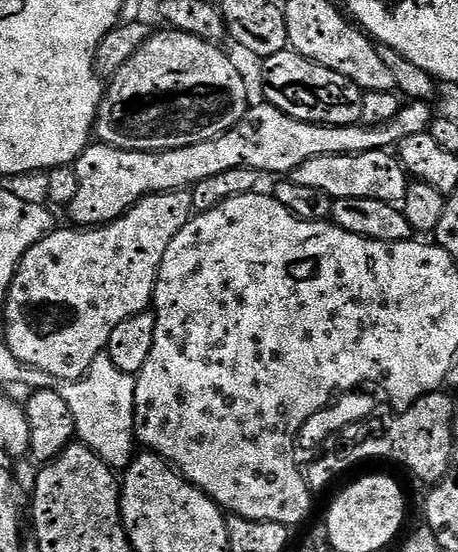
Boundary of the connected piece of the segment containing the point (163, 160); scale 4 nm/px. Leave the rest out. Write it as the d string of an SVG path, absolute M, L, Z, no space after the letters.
M414 100L406 103L402 107L401 111L397 113L394 120L389 120L385 124L379 124L376 126L358 126L357 124L348 124L347 126L335 126L334 124L308 124L302 120L296 120L291 118L283 110L279 110L275 105L268 102L260 102L261 104L254 103L246 112L245 117L239 121L231 130L227 130L222 136L216 136L211 138L207 142L199 142L198 144L192 144L191 146L183 146L182 148L172 148L171 150L163 150L162 152L140 152L139 150L123 150L122 148L116 148L110 144L103 144L100 142L90 143L88 148L83 150L83 154L75 161L75 169L78 176L78 189L76 191L75 198L71 199L68 204L67 213L74 225L78 228L101 228L105 224L115 222L119 217L123 215L127 210L131 210L141 200L145 200L149 196L157 196L161 192L180 192L182 190L192 189L194 184L203 182L203 178L211 178L214 174L223 174L227 170L235 170L236 168L254 168L259 173L268 174L268 172L285 172L281 174L291 174L299 166L303 166L303 162L307 162L311 158L319 158L320 156L326 156L327 154L359 154L360 152L380 152L382 150L392 149L394 146L400 145L403 138L411 138L411 134L423 134L429 131L429 124L433 121L435 115L434 109L429 109L430 105L423 100Z

